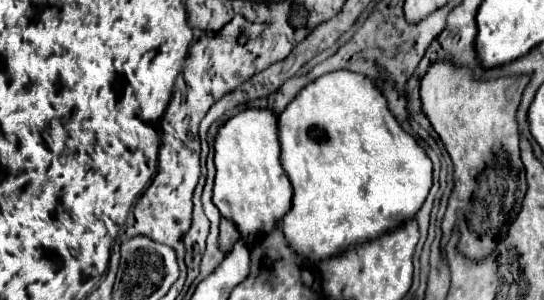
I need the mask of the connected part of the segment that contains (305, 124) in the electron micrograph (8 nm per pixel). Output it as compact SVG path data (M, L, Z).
M336 71L304 87L278 115L282 167L292 183L292 207L282 219L290 249L312 267L354 245L370 243L414 219L432 187L432 161L386 107L384 95L362 75Z

